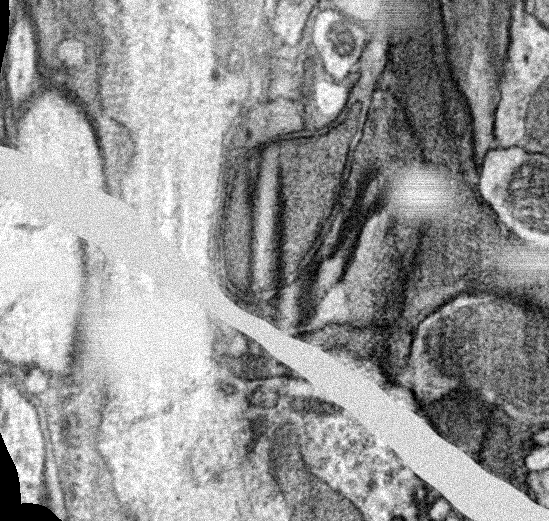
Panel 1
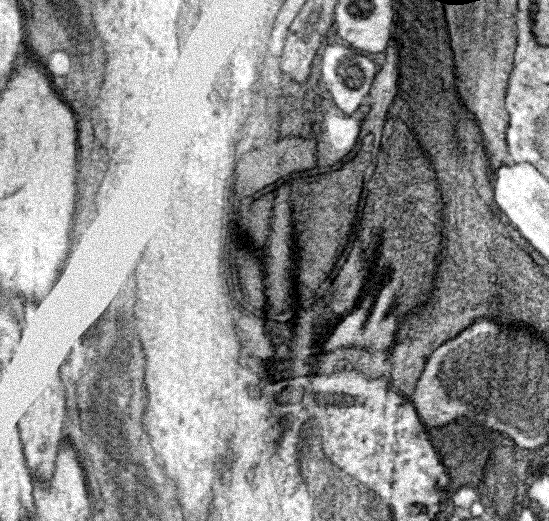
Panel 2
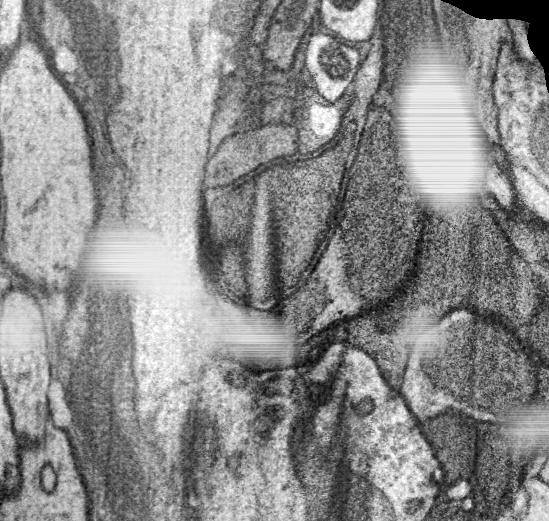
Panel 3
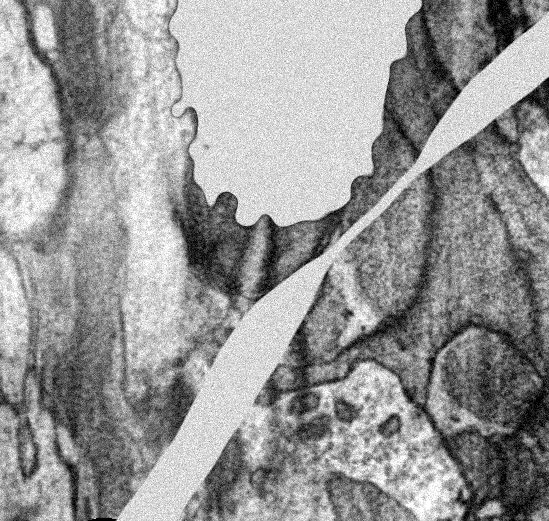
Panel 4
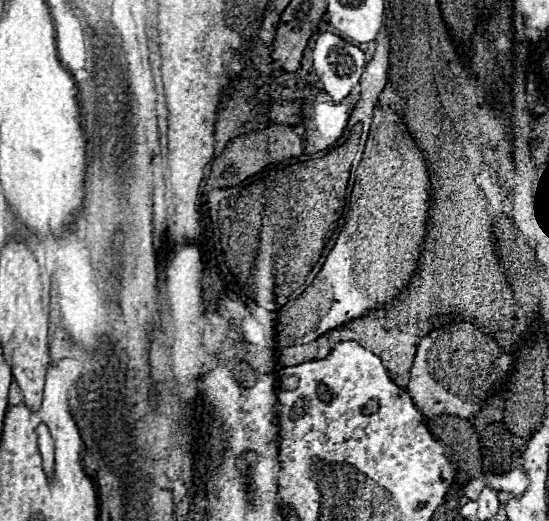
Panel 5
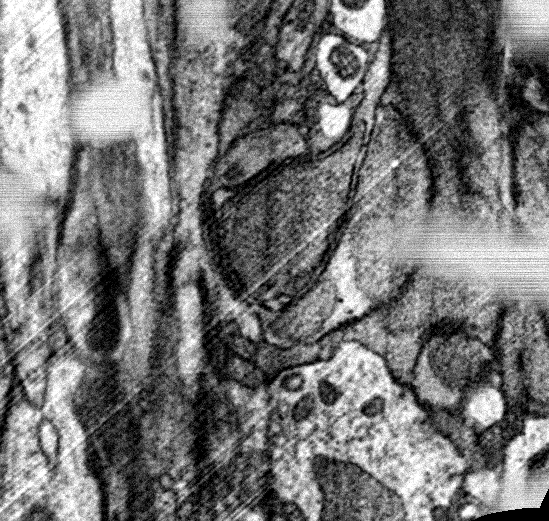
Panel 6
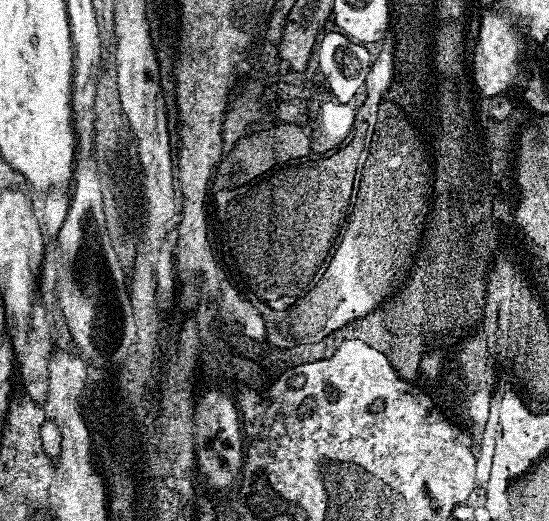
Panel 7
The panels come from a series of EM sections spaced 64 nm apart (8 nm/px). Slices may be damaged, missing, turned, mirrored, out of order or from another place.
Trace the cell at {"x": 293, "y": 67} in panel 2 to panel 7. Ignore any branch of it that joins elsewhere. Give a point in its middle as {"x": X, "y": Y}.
{"x": 307, "y": 19}

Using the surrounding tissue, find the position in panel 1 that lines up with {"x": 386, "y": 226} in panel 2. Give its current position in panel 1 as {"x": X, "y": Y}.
{"x": 373, "y": 199}

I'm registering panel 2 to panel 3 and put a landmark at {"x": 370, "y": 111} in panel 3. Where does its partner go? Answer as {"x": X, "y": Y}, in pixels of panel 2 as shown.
{"x": 389, "y": 122}

